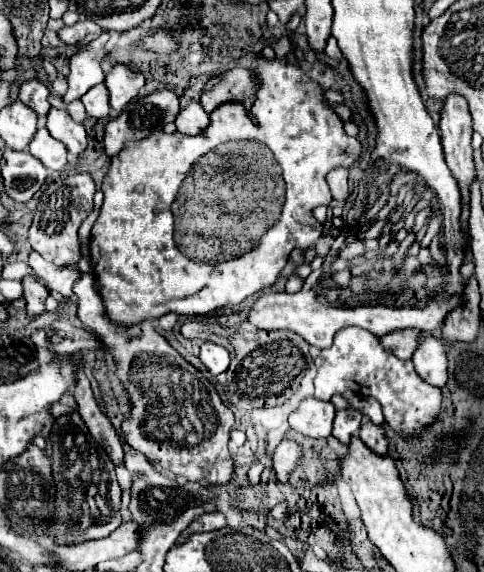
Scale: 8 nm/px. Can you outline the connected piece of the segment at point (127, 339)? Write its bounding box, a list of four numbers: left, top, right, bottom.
[74,274,234,486]

